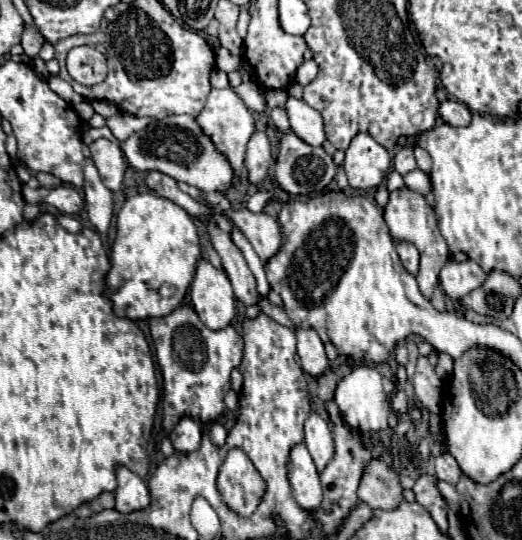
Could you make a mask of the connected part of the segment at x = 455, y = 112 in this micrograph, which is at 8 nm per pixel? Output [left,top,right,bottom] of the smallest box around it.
[440,99,472,127]

